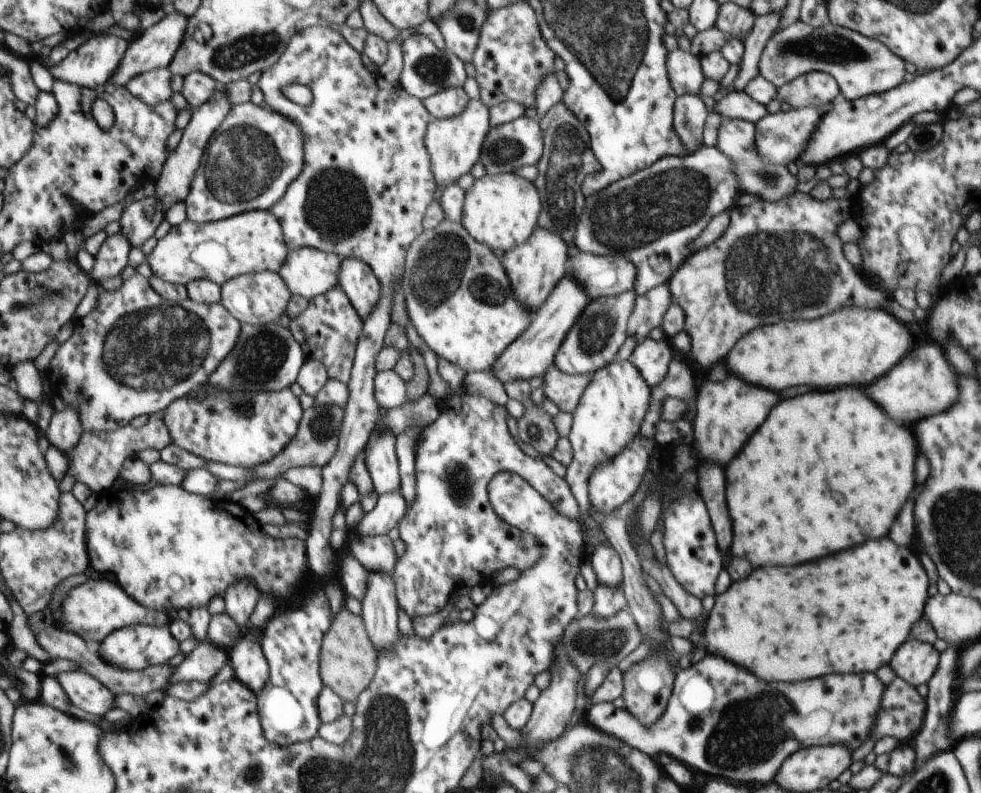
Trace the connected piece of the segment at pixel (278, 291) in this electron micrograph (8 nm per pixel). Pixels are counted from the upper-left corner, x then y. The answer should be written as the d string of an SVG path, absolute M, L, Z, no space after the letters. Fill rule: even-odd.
M256 272L256 274L244 274L228 284L222 285L222 301L226 308L241 319L242 323L248 324L274 324L281 322L284 314L289 312L290 302L294 294L288 286L284 276L279 272Z

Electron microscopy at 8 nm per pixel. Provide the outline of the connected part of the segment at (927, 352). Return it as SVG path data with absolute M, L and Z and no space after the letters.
M938 344L920 346L918 350L914 350L914 354L910 354L910 358L906 358L906 362L902 362L902 366L898 366L898 370L894 370L894 374L886 374L886 378L880 378L862 392L868 394L878 406L882 406L882 410L886 410L886 414L890 414L894 422L900 422L904 426L944 412L958 396L954 382L958 380L958 373L948 357L944 358L944 352L940 348Z

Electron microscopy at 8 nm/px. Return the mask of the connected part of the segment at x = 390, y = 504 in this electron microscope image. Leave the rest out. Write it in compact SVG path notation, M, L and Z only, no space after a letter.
M400 489L392 494L381 494L377 498L377 508L366 513L364 519L357 525L357 536L384 536L392 528L396 528L405 517L405 495Z

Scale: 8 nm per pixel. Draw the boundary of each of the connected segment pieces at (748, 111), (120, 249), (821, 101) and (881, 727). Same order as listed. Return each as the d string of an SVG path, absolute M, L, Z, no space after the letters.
M731 91L714 105L720 118L742 119L756 124L769 112L765 106L750 98L745 92Z
M123 232L109 236L97 256L96 266L92 271L94 281L99 284L101 280L121 276L122 271L130 266L132 248L133 243Z
M812 71L778 87L777 99L799 108L829 108L834 98L840 96L841 88L833 75L824 71Z
M897 677L886 685L885 696L882 697L882 708L878 710L878 720L874 722L874 734L870 734L870 740L866 740L856 752L852 752L852 764L864 761L867 754L873 751L873 748L880 738L884 736L892 736L900 740L902 743L908 743L910 736L914 732L920 732L922 728L922 720L924 720L924 710L928 710L924 706L921 694L918 692L917 687L912 683L906 682L903 678Z

